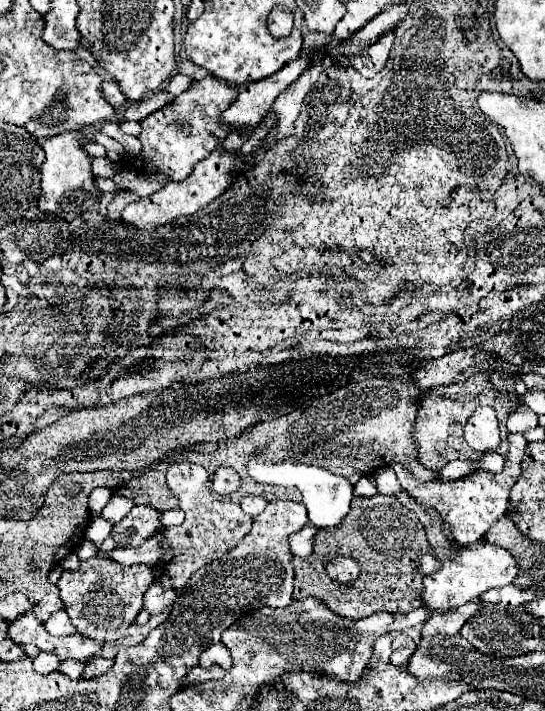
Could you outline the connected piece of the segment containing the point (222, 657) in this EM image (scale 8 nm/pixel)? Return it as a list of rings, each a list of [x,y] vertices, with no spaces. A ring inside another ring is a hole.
[[[216,643],[216,645],[210,645],[202,655],[200,655],[200,665],[202,667],[210,667],[210,665],[220,665],[224,669],[230,669],[232,665],[232,659],[230,659],[230,653],[226,649],[224,643]]]

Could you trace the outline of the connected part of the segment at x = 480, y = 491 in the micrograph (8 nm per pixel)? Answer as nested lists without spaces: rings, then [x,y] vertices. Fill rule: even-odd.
[[[510,433],[510,453],[506,457],[504,469],[500,473],[490,473],[490,471],[474,471],[472,475],[454,479],[454,481],[420,481],[412,477],[398,461],[392,461],[388,467],[396,473],[400,485],[412,493],[412,497],[422,499],[428,505],[434,505],[448,521],[450,521],[451,531],[454,539],[460,545],[469,545],[484,538],[484,523],[496,523],[504,513],[508,505],[508,491],[516,483],[516,477],[520,475],[520,461],[524,457],[526,449],[526,439],[522,433]]]

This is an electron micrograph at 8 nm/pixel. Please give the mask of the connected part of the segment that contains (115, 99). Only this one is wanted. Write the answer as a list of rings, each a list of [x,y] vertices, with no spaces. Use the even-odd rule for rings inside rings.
[[[102,81],[102,93],[104,93],[106,101],[110,105],[114,105],[116,109],[126,103],[126,97],[120,93],[120,89],[118,89],[118,85],[114,81]]]

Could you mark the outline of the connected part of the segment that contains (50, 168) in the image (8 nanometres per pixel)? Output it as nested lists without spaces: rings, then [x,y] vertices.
[[[85,128],[68,131],[56,137],[48,137],[42,141],[42,149],[46,153],[46,161],[42,163],[42,185],[40,185],[40,199],[38,199],[38,209],[42,213],[54,213],[62,215],[62,219],[70,221],[76,215],[88,211],[96,201],[100,191],[94,185],[94,175],[90,169],[92,159],[84,151],[80,139],[84,137],[82,133],[86,132]]]

